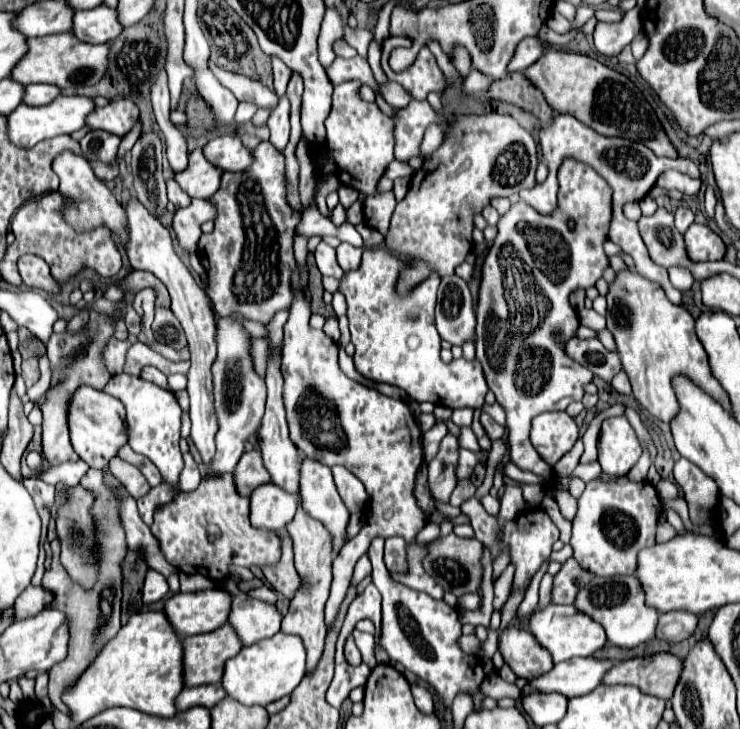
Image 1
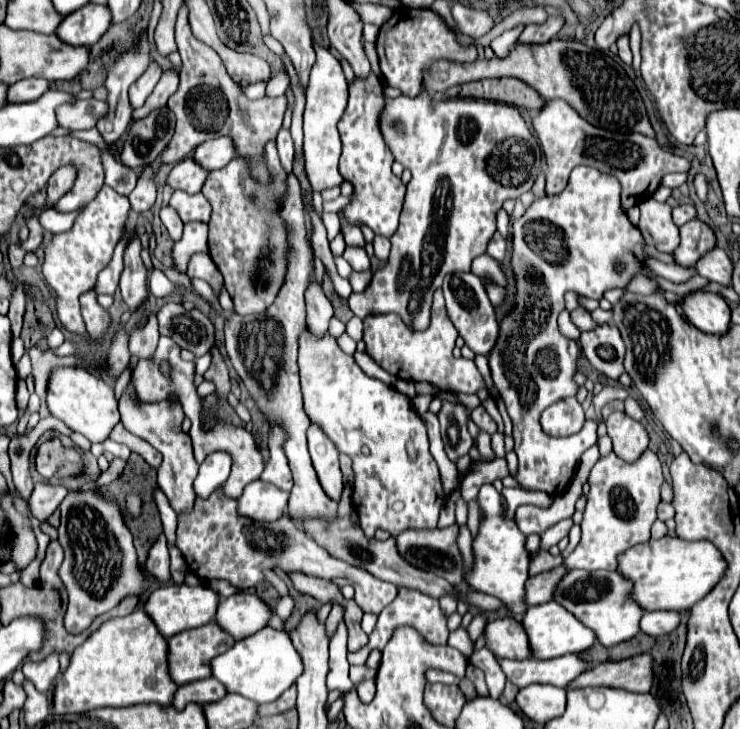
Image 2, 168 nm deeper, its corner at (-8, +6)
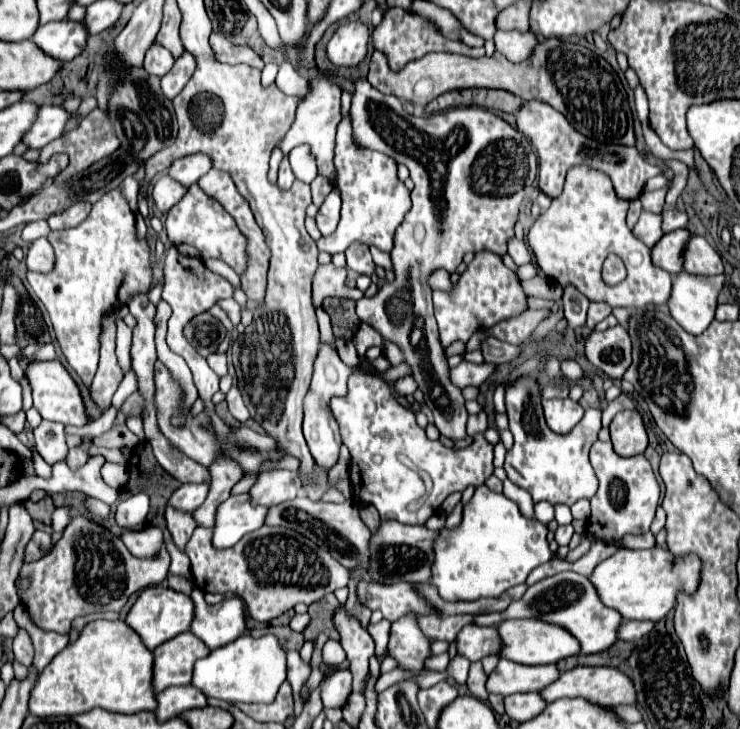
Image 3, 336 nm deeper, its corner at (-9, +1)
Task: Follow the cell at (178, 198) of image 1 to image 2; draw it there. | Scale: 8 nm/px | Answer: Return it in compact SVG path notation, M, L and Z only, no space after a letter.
M174 193L170 199L170 207L176 209L178 217L188 223L188 221L202 221L208 223L210 221L210 213L212 207L206 201L206 197L202 193L196 195L188 195L188 193Z

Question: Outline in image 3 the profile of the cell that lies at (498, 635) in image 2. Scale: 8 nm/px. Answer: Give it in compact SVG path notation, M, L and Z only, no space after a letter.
M469 624L465 626L459 634L457 634L457 650L469 658L471 662L477 662L477 660L483 660L485 656L499 656L499 650L501 650L501 642L499 642L499 632L495 626L475 626L475 624Z

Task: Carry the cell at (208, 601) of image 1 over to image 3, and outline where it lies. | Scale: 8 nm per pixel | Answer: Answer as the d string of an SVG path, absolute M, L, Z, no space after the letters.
M159 584L159 586L145 588L139 594L139 598L133 604L133 608L129 610L125 622L141 636L145 646L155 650L155 646L175 638L181 632L187 632L191 626L191 618L195 618L195 602L191 602L191 596L179 594L179 592L171 590L169 586Z

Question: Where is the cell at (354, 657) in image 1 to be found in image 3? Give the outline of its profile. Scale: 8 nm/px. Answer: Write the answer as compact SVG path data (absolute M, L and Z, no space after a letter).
M345 606L335 610L333 624L341 636L341 646L347 652L347 660L351 662L353 682L361 684L369 672L369 658L375 654L373 638L367 628L363 628L361 622L345 610Z

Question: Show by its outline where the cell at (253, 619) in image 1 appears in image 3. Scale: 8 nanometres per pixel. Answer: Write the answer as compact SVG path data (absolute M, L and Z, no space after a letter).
M199 588L191 592L191 598L195 602L195 620L191 624L191 632L211 650L227 646L245 634L245 606L239 598L231 596L211 606L203 600L203 592Z

